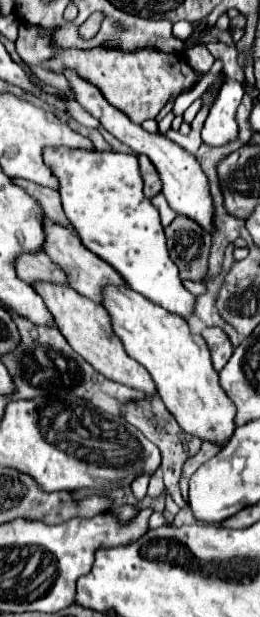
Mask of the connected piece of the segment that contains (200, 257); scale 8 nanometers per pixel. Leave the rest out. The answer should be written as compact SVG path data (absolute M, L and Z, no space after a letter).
M177 215L173 223L165 227L165 235L169 255L179 267L181 279L203 281L207 275L211 235L185 215Z

